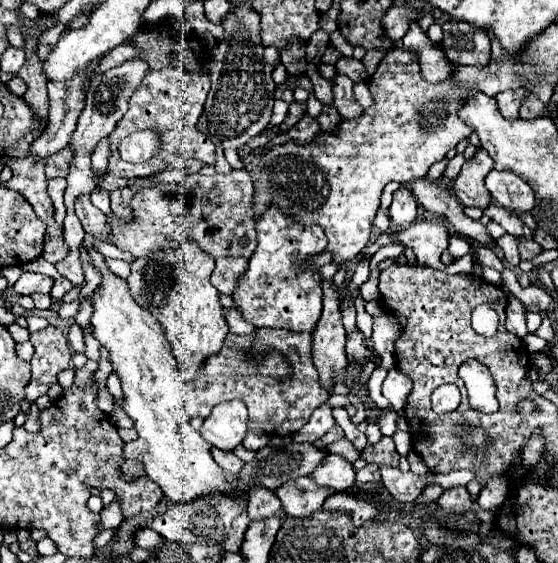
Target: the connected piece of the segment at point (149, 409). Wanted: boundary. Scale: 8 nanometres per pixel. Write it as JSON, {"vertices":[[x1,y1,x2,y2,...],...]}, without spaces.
{"vertices":[[83,242,83,246,89,248,91,260,103,276,101,292,93,302,93,336,111,354,113,372,123,388,123,410,135,422,139,434,133,442,125,444,125,458,143,462,147,476,155,480,173,502,191,502,213,490,229,492,233,486,225,480,223,470,213,460,211,444,191,428,191,418,185,412,185,382,177,368,177,360,173,360,173,352,169,352,165,330,151,312,133,300,127,282,107,268,105,258,95,252,89,242]]}

